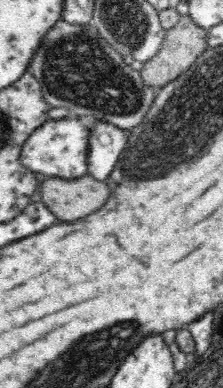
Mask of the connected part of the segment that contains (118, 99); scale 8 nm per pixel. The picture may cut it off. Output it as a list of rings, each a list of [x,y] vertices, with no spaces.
[[[60,19],[46,37],[48,39],[32,61],[44,103],[50,108],[64,108],[70,116],[110,122],[125,130],[131,130],[143,120],[157,91],[144,88],[139,71],[124,63],[124,57],[101,39],[93,24],[78,27]]]

